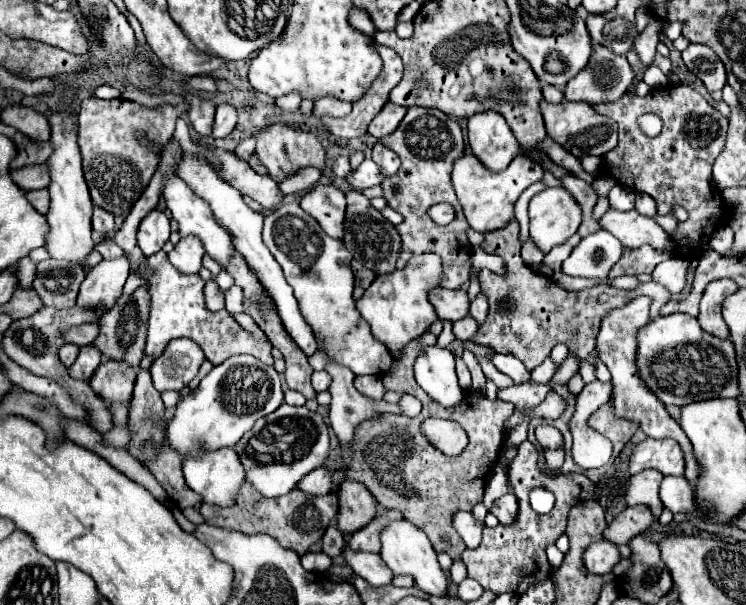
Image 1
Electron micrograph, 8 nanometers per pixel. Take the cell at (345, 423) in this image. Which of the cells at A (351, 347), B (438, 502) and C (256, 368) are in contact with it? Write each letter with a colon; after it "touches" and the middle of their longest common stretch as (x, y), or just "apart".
A: touches (340, 364)
B: touches (354, 431)
C: apart

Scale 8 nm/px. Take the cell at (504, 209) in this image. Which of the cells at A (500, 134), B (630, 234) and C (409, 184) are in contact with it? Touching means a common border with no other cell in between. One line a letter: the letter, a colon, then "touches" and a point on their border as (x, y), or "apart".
A: touches (491, 170)
B: apart
C: touches (455, 192)

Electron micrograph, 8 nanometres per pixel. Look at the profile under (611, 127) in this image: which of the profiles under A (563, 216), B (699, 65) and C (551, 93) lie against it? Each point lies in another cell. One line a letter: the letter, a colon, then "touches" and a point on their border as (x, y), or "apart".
A: apart
B: apart
C: touches (553, 102)

